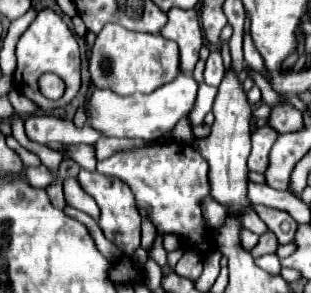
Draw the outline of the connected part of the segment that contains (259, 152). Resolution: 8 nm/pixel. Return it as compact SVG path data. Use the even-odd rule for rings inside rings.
M262 126L262 128L256 128L252 132L252 152L250 152L250 158L248 158L250 170L260 172L260 174L266 170L266 160L268 160L270 148L272 148L272 144L278 136L280 134L276 130L272 130L270 126Z

